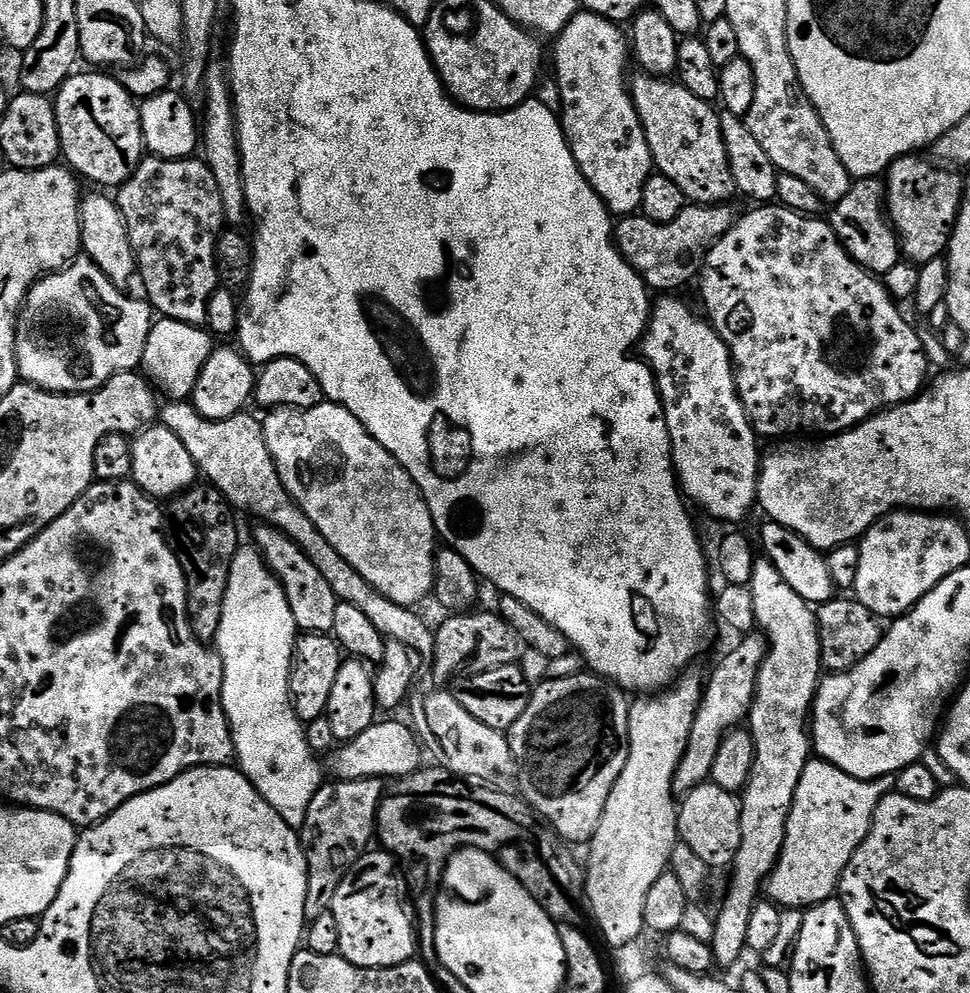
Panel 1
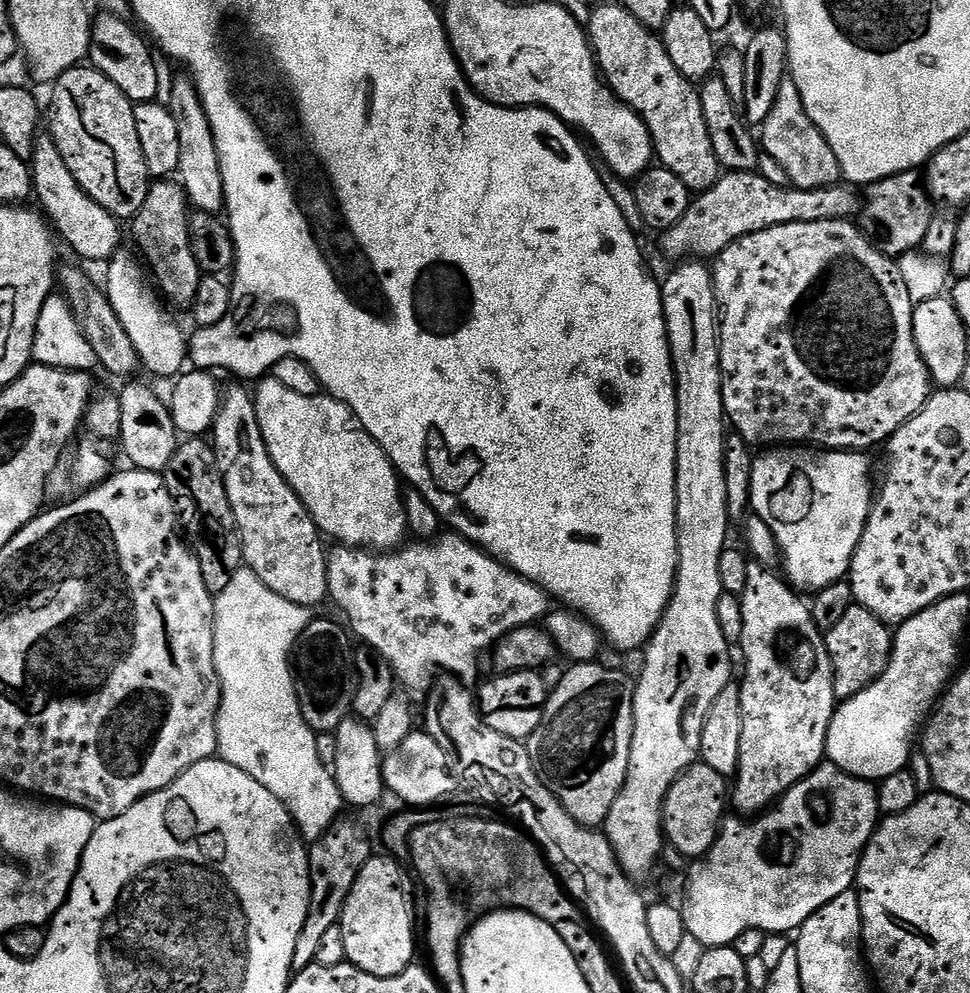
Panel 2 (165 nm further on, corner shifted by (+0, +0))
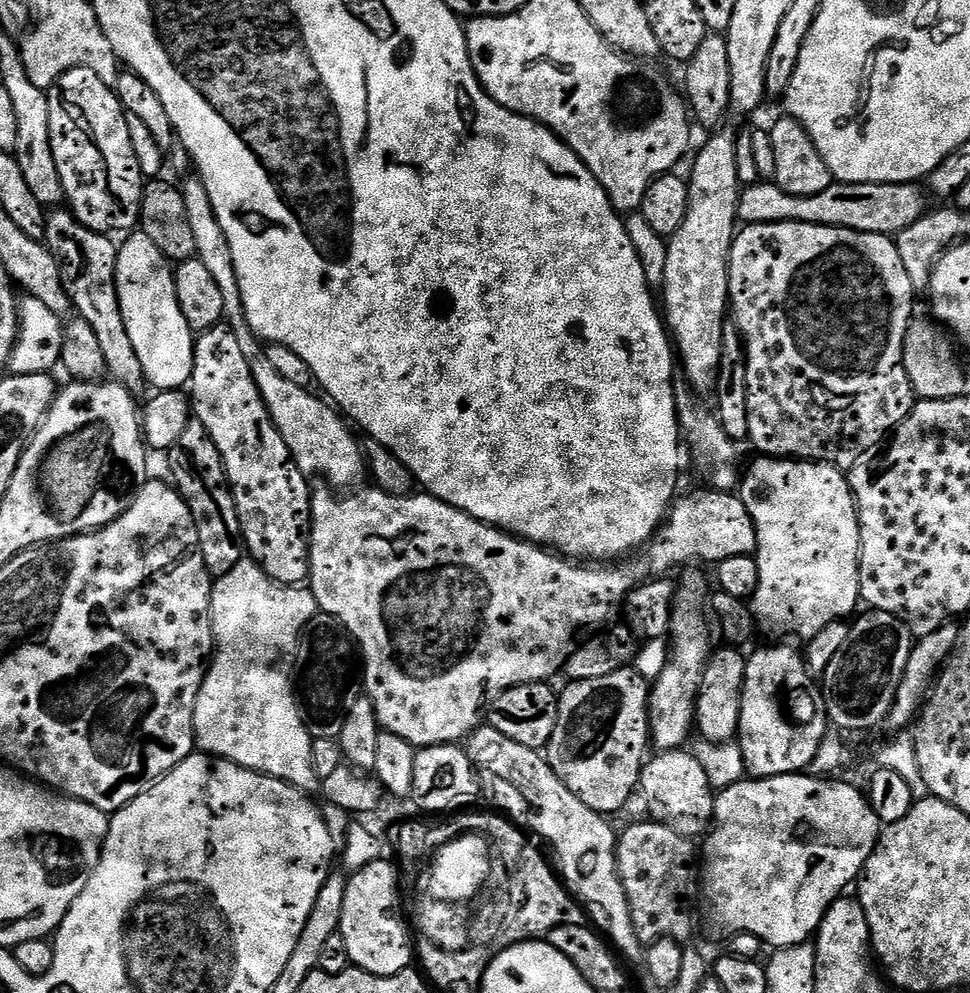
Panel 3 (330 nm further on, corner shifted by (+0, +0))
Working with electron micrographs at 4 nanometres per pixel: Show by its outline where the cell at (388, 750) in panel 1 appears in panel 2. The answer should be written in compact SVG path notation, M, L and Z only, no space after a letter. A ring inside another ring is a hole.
M414 730L392 752L383 757L384 786L400 800L405 800L408 806L424 806L420 804L436 804L444 800L452 791L458 788L458 776L454 771L450 758L438 742L429 736L427 731Z

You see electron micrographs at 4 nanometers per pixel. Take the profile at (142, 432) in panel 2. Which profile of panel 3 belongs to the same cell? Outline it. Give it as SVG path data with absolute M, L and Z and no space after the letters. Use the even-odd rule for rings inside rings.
M56 206L47 213L44 221L44 240L60 267L62 286L68 295L69 305L75 315L86 318L98 343L102 346L102 358L106 358L107 375L126 391L139 394L146 388L142 362L134 351L134 342L126 334L126 322L122 322L122 310L116 289L117 241L111 235L95 232L76 221L71 211L64 206Z

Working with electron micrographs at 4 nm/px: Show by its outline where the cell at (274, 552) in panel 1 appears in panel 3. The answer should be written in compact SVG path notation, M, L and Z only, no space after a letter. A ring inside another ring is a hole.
M217 326L199 333L195 337L196 345L194 346L194 370L190 381L190 403L195 416L202 422L202 426L206 426L206 430L210 434L210 438L214 438L214 446L218 446L218 454L224 463L224 469L228 475L228 486L232 489L232 497L236 503L238 510L238 518L240 519L240 535L244 537L244 547L247 555L252 561L262 569L272 580L278 581L280 584L290 584L300 586L307 581L308 571L310 570L310 526L312 525L312 494L313 489L308 488L310 484L309 477L305 476L302 469L294 462L292 451L286 446L286 442L282 438L282 434L278 434L278 430L274 426L274 422L268 417L268 407L264 405L262 394L258 390L258 386L254 382L254 378L250 374L250 362L246 362L246 357L242 355L242 349L238 346L238 338L236 333L232 332L226 326Z

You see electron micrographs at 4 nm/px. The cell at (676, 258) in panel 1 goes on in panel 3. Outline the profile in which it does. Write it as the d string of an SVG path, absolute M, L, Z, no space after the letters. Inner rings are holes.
M775 182L749 184L741 191L736 207L745 225L777 224L793 220L803 224L821 224L831 228L849 228L866 234L897 237L907 227L914 226L929 207L929 197L919 183L911 184L842 184L833 182L822 194L791 196Z

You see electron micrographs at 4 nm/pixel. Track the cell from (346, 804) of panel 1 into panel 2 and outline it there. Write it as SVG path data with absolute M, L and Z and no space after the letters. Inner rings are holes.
M337 822L325 832L324 836L311 845L308 854L308 869L312 875L312 893L306 922L302 922L302 934L294 946L293 973L301 972L306 966L316 963L318 945L323 936L340 923L346 898L362 870L362 866L373 855L374 849L362 833L356 832L352 824Z

